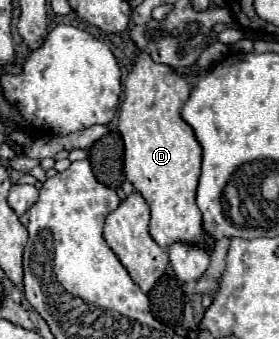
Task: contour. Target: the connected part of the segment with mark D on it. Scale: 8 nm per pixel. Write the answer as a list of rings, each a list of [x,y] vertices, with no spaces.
[[[140,54],[136,58],[134,68],[124,82],[124,100],[118,116],[120,118],[118,130],[124,140],[124,174],[134,184],[134,188],[144,196],[144,200],[152,210],[149,233],[158,246],[168,248],[174,242],[182,242],[182,244],[192,244],[192,246],[210,250],[214,242],[204,232],[202,212],[196,206],[196,186],[198,186],[200,164],[202,164],[202,148],[190,124],[184,122],[180,116],[180,108],[186,104],[188,96],[190,96],[188,82],[182,76],[178,76],[172,68],[154,62],[148,54]]]

